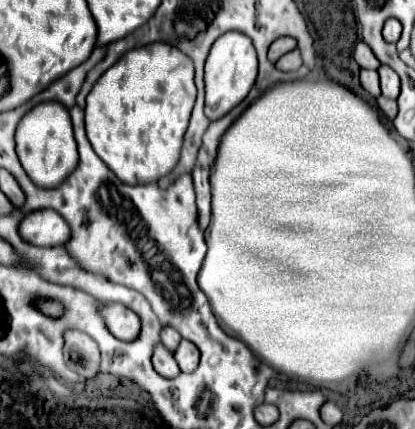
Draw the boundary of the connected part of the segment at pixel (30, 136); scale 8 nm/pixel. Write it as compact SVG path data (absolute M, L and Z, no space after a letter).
M42 102L34 106L18 124L16 128L16 154L20 158L22 168L30 176L36 186L42 188L56 188L78 162L78 148L72 134L72 122L68 110L60 102Z

